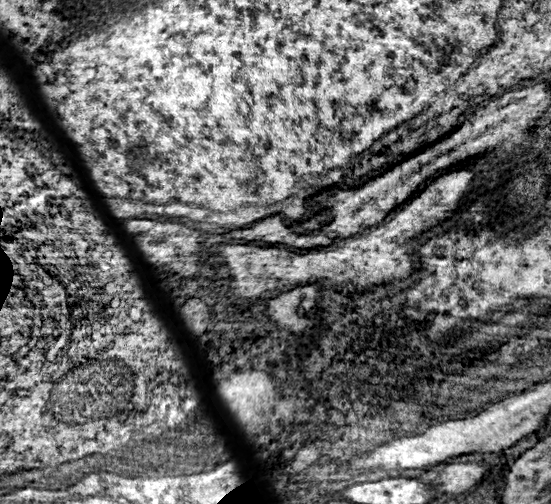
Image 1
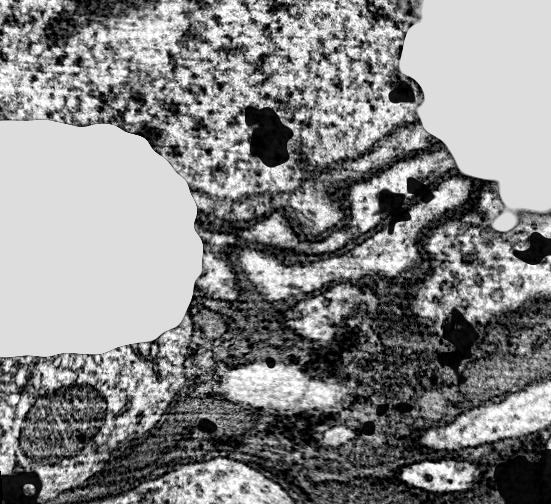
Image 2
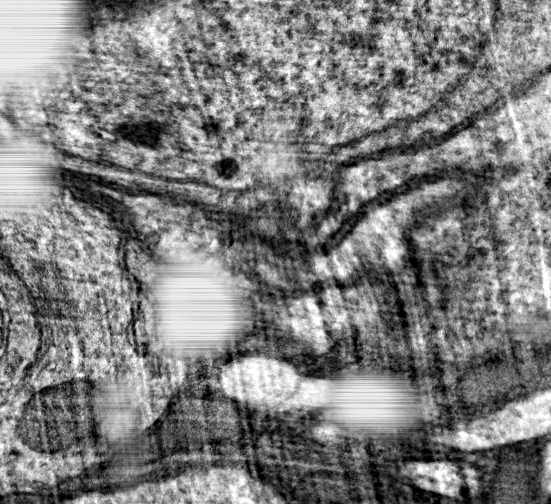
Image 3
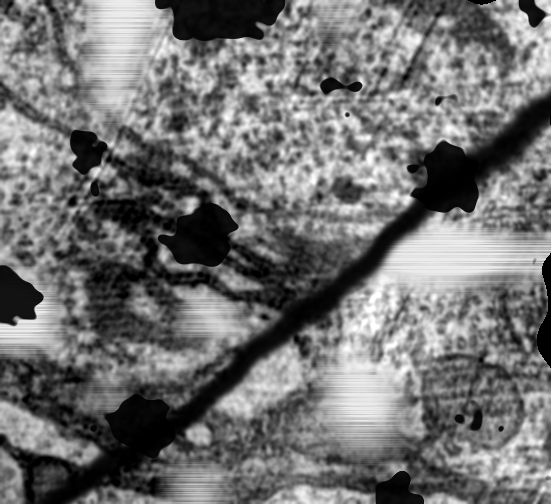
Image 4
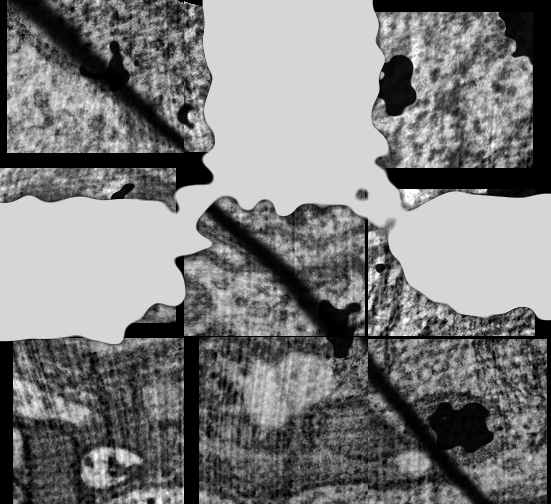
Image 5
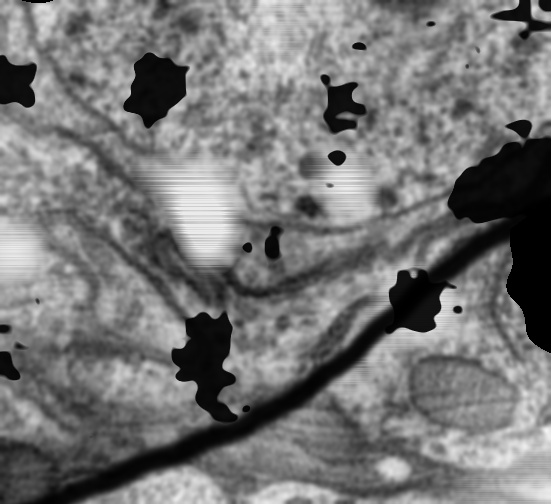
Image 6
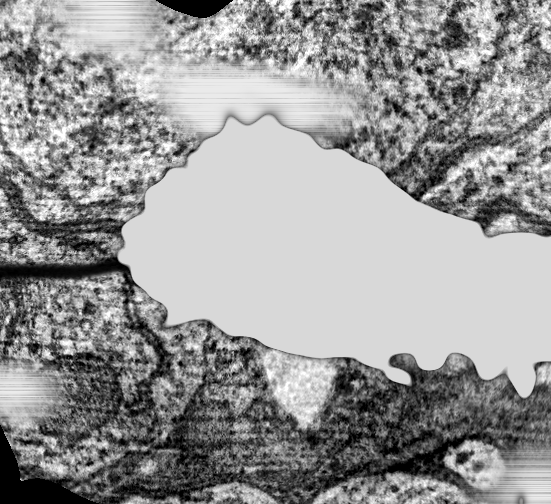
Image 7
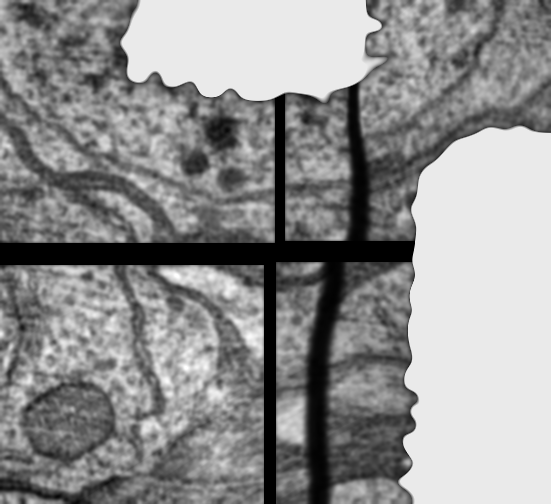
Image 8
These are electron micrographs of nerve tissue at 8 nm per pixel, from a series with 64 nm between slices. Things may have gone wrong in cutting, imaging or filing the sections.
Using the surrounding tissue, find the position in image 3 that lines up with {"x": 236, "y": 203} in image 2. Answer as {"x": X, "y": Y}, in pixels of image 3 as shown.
{"x": 242, "y": 193}

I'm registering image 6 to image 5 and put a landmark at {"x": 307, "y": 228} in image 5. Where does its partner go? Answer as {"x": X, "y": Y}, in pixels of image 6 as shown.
{"x": 329, "y": 217}

